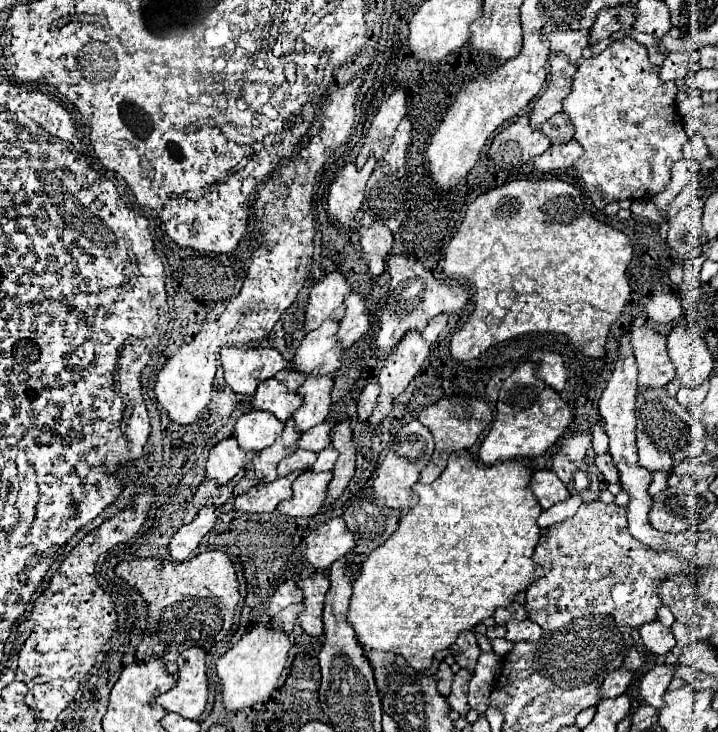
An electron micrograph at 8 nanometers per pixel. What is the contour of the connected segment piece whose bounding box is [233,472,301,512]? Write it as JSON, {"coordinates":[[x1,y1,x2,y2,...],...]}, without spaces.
{"coordinates":[[295,472,285,478,277,478,273,482,261,482,257,486,253,486,247,494,235,498,233,508,241,510,241,512,273,512,281,500,285,500,293,494,291,484,299,474,301,472]]}

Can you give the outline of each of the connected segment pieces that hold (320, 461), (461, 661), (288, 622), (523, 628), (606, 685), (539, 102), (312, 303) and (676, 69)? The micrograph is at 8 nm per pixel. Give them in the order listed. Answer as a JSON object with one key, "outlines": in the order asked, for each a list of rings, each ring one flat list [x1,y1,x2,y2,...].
{"outlines":[[[325,448,317,454,317,462,313,466,313,472,325,472,325,470,333,470,333,464,337,460,337,450,335,448]],[[469,630,469,632,461,632,459,634,459,640,455,644,449,646,449,650,453,652,455,656,455,662,461,666,461,668,467,668,467,670,473,670,475,664,477,664,477,658,481,654,477,642,475,642,475,634]],[[297,602,297,604,291,604,289,608,285,608,285,610,281,610,275,618,277,620,273,620,273,628,283,628,287,634,291,634,291,630,293,630,293,626,295,626,295,622,297,622,297,616,299,616,299,612,303,610,303,602]],[[523,620,523,622,507,622,507,640,511,642,519,642,519,640,525,640,525,642,535,642,541,638,541,626,531,622,531,620]],[[625,666,609,672,605,682,603,682,603,686,601,686,603,698,617,698,617,696,621,696,627,690,631,680,633,680,633,672,627,670]],[[551,56,549,60,551,72,549,72,549,80,543,88,543,92,537,96,533,110,531,110,531,126,533,128,541,128,545,120,549,120,553,114,563,110,563,98,569,94,571,90,571,80,573,74,577,70,575,64,569,62,567,56]],[[329,272,321,282,311,288,307,314,305,314,305,330,315,330,325,318,343,318,345,296,351,292,347,278,341,272]],[[685,50,685,52,673,52,673,56,667,56,665,64,661,66,661,80,681,82,689,72,701,70,699,64,699,52,697,50]]]}

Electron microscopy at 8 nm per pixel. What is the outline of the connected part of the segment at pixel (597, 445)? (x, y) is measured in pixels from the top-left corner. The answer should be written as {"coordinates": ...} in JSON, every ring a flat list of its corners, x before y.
{"coordinates":[[596,423,592,428,592,447,595,456,600,456,608,452,609,439,604,430,603,423]]}

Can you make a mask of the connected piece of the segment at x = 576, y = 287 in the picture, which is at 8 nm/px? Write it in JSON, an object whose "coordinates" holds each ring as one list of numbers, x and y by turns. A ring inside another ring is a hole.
{"coordinates":[[521,178,493,188,469,204,465,220,447,246,443,272,449,280,471,284,475,310,465,326,451,336,451,354,455,360,479,358,487,348,527,334,527,332,559,332,565,334,577,350,587,356,599,358,605,354,605,342,611,324,621,316,623,306,629,302,627,266,633,258,629,238,585,214,583,198,569,182,557,178],[545,274,545,290,537,276]]}

